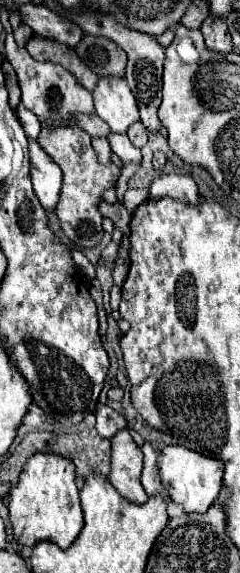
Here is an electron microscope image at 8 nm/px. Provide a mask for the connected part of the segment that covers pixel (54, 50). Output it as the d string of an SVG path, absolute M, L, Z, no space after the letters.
M32 36L26 44L26 50L36 60L48 60L48 62L64 66L86 90L92 90L96 86L98 76L80 60L80 56L76 54L74 48L64 46L56 40L48 40L48 38L42 38L42 36Z

